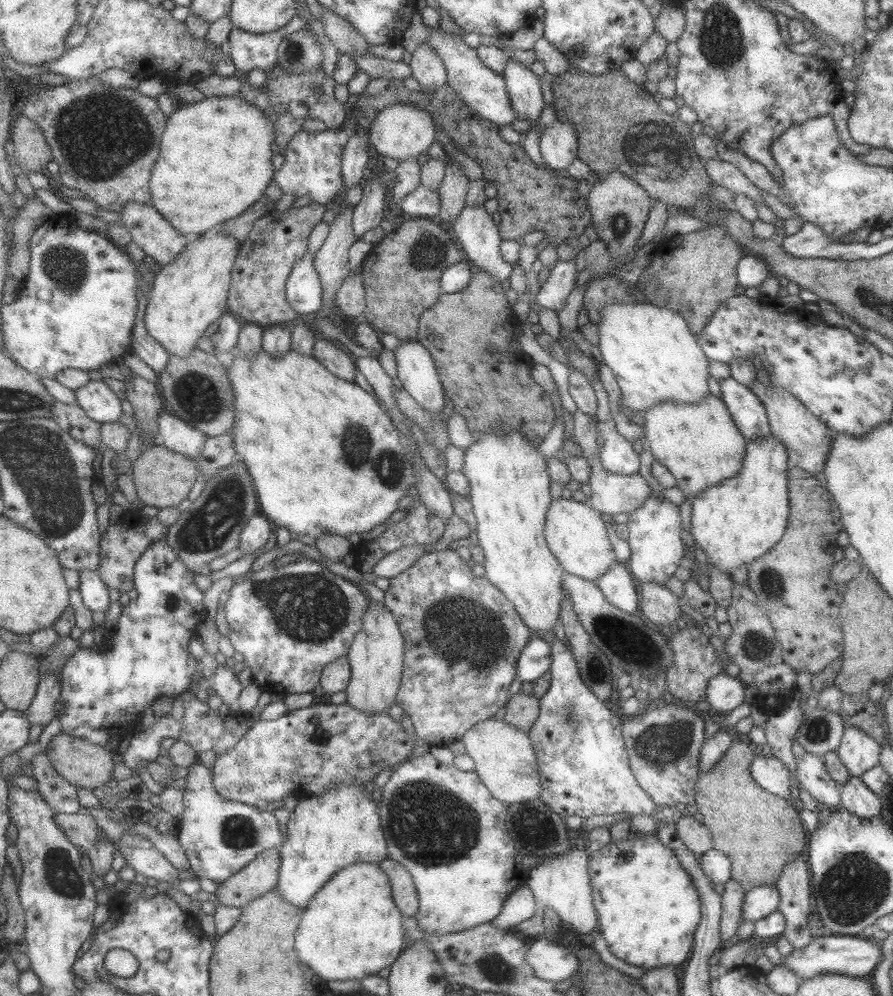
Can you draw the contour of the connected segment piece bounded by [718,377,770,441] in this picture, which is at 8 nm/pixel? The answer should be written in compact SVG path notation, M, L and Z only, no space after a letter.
M733 378L718 382L721 401L731 415L737 430L746 441L770 436L766 411L751 390L739 385Z

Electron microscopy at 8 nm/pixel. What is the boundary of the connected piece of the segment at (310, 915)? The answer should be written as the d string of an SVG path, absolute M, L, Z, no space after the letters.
M353 862L353 864L337 871L329 881L325 882L323 886L308 900L308 903L302 909L302 917L295 929L294 946L293 949L298 956L299 962L307 965L319 978L322 980L361 980L368 974L377 974L381 969L388 968L388 966L397 958L397 955L405 946L404 930L402 929L401 911L395 906L391 896L391 889L389 881L385 877L385 873L381 871L379 863L377 862Z

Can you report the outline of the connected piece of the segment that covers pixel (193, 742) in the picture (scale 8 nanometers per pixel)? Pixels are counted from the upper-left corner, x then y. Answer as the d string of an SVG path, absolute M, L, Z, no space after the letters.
M189 689L179 694L184 715L183 730L177 739L190 744L198 755L206 750L213 750L215 756L229 750L244 733L239 722L235 728L225 731L223 721L219 719L217 710L209 709L207 703L195 698Z

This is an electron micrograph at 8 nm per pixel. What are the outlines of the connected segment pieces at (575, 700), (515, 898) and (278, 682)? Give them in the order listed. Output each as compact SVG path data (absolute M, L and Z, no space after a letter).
M555 637L550 651L550 681L545 694L538 698L538 717L526 731L536 758L540 786L538 800L561 819L576 815L585 820L594 815L618 813L627 813L631 817L651 817L656 805L651 801L651 797L639 788L631 772L621 734L620 715L611 712L581 680L575 659L565 641L559 641Z
M522 884L509 893L503 901L499 914L490 920L495 928L511 929L524 920L531 919L536 911L536 902L531 890Z
M309 558L273 567L265 564L251 578L242 577L228 590L224 614L228 624L228 639L243 656L243 664L249 668L252 681L261 688L281 696L291 693L311 693L319 684L323 667L347 654L356 632L362 627L362 618L368 598L349 579L331 573Z

